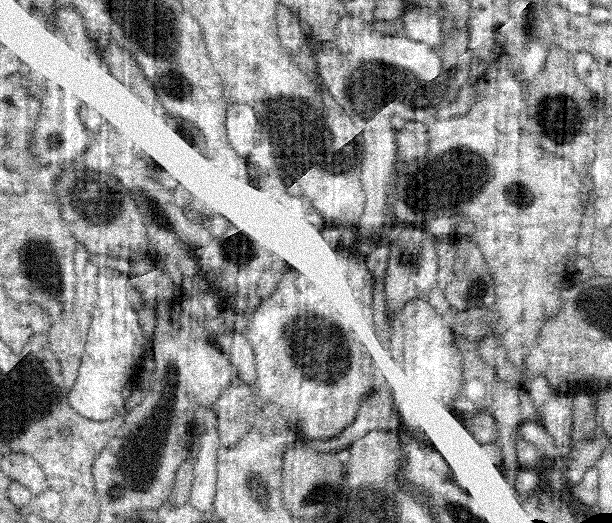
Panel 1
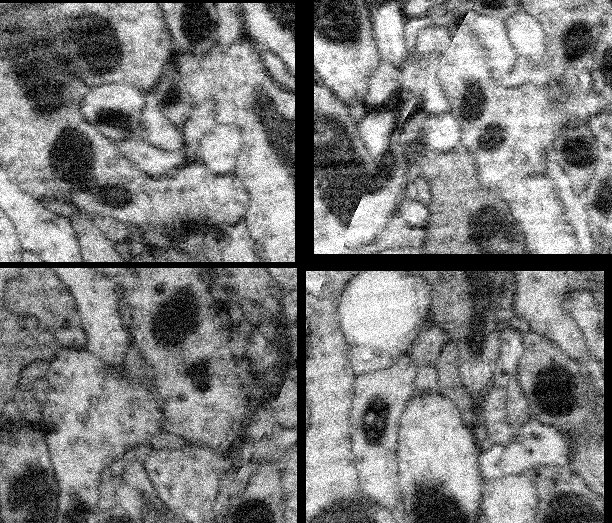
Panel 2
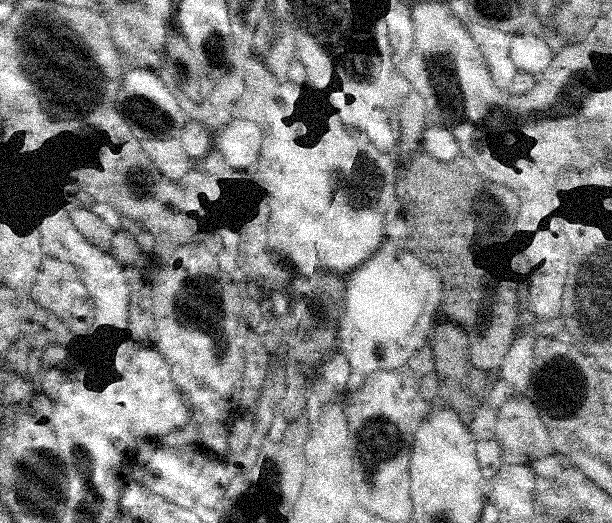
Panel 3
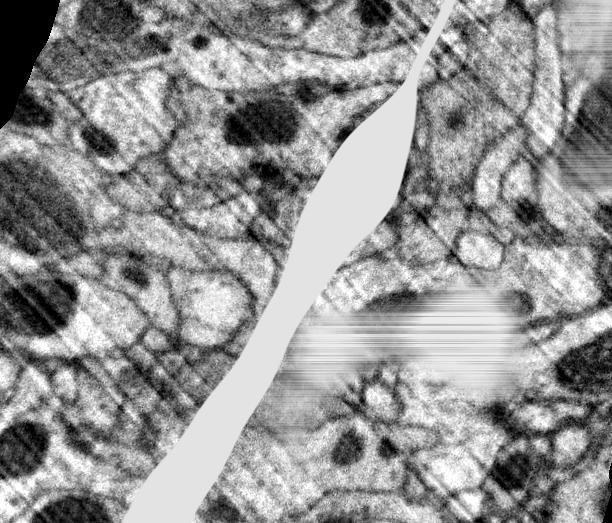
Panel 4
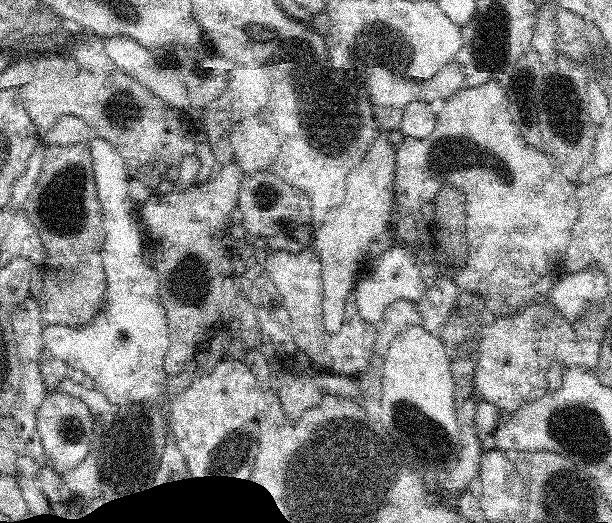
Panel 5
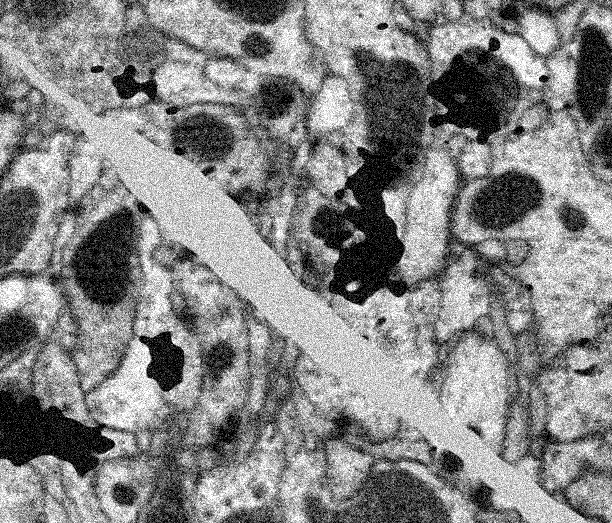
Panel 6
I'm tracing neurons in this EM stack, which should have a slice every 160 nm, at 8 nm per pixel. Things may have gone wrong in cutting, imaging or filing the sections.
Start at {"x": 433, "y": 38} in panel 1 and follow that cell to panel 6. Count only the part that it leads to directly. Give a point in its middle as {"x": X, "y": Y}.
{"x": 540, "y": 28}

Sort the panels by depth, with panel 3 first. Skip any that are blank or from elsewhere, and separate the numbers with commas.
3, 2, 4, 5, 6, 1

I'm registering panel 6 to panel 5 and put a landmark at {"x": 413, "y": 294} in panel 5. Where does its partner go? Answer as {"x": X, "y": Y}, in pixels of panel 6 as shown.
{"x": 484, "y": 323}

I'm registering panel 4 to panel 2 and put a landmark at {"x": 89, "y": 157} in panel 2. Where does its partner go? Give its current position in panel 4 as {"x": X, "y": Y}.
{"x": 495, "y": 116}

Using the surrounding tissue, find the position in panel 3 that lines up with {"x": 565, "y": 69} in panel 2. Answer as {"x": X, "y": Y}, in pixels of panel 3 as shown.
{"x": 552, "y": 80}

